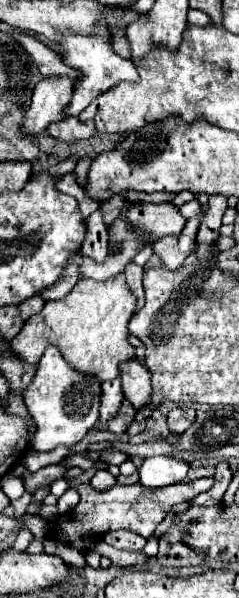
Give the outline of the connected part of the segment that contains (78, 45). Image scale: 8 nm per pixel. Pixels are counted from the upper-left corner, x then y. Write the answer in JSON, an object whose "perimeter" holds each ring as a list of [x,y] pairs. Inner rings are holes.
{"perimeter":[[[100,26],[98,36],[74,36],[72,34],[72,36],[62,36],[62,40],[60,40],[60,44],[64,46],[64,52],[62,52],[64,62],[68,62],[74,68],[84,72],[84,76],[80,78],[80,84],[78,84],[78,94],[72,96],[72,102],[70,102],[68,110],[66,110],[68,116],[78,116],[86,106],[92,104],[92,100],[96,96],[104,94],[106,90],[114,88],[116,84],[140,80],[136,66],[130,60],[124,60],[118,54],[114,54],[114,50],[112,50],[112,46],[108,42],[108,36],[104,36],[104,34],[108,34],[108,30],[104,26]]]}

